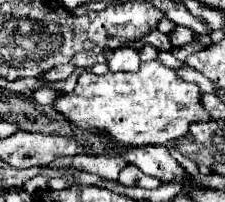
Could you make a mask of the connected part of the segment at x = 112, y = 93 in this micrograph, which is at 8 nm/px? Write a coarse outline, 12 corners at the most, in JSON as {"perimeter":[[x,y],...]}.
{"perimeter":[[159,61],[83,71],[53,107],[125,147],[209,121],[201,89]]}

